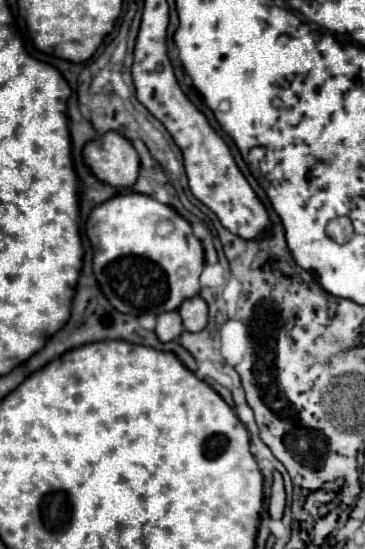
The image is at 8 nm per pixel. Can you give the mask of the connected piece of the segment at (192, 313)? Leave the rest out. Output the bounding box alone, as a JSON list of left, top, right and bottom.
[179,297,207,331]

